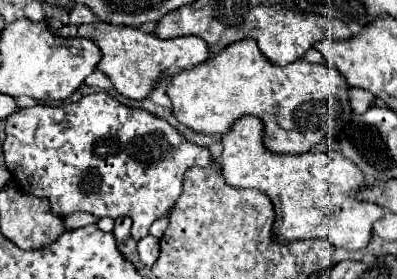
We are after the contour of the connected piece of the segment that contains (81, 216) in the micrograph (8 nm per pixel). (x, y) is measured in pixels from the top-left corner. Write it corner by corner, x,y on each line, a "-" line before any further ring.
75,212
75,214
63,218
65,230
73,230
73,228
79,228
79,226
85,226
85,224
93,224
93,222
97,222
97,218
87,214
87,212

